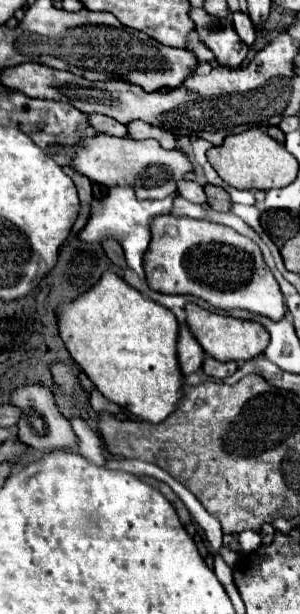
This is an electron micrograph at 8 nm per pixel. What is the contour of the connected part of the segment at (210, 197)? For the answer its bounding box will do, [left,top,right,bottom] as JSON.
[205,184,231,212]

